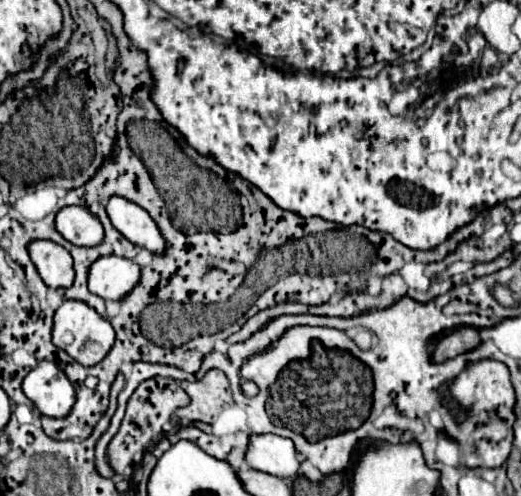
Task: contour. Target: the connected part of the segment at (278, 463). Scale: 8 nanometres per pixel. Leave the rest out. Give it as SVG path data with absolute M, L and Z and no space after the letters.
M260 434L252 436L246 452L246 462L260 472L278 476L278 478L294 478L298 474L300 462L296 460L298 452L290 438L282 438L276 434Z

